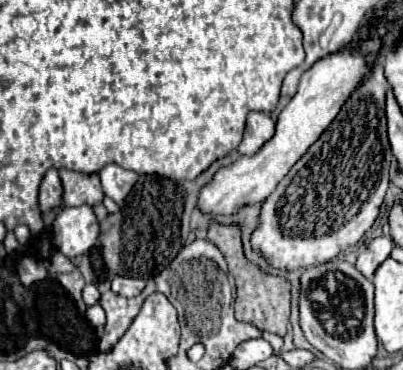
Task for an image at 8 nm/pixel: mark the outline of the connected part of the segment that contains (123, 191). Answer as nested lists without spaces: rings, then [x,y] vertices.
[[[116,163],[106,165],[100,173],[100,181],[102,181],[102,189],[106,193],[106,197],[114,199],[118,205],[124,203],[124,199],[128,197],[128,193],[132,191],[134,183],[138,181],[138,173],[128,171]]]

